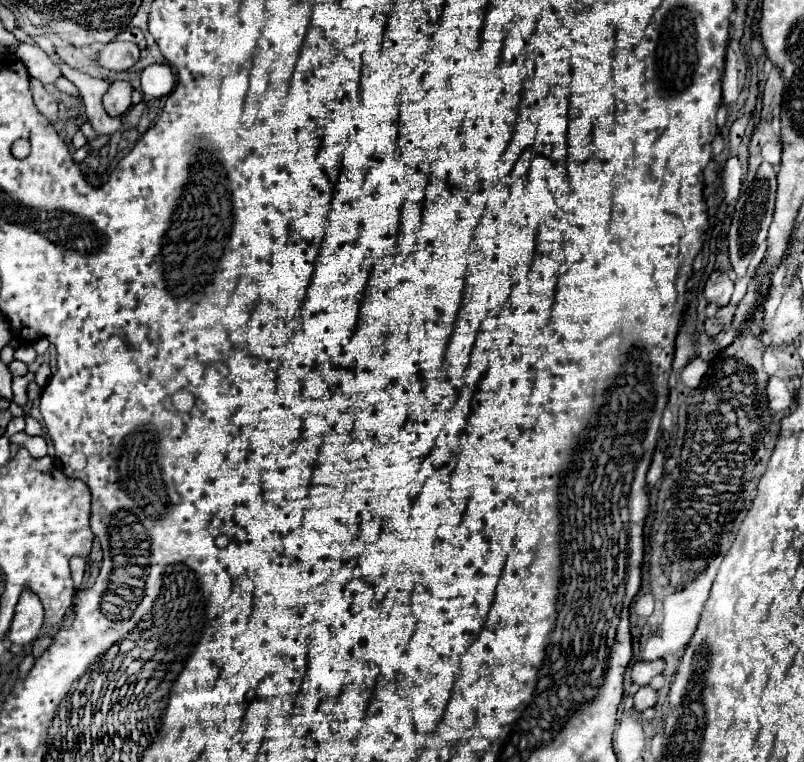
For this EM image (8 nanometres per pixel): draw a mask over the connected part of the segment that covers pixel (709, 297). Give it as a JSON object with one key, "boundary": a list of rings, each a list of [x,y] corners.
{"boundary":[[[713,272],[705,282],[703,294],[709,304],[717,304],[719,308],[723,308],[733,294],[733,280],[725,272]]]}

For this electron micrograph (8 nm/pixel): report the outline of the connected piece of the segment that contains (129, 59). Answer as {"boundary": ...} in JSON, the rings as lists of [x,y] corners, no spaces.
{"boundary":[[[109,42],[99,52],[99,64],[113,72],[127,70],[137,60],[139,60],[139,46],[135,42]]]}

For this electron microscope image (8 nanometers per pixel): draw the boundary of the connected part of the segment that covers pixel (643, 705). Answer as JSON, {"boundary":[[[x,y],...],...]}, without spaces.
{"boundary":[[[643,686],[633,694],[633,710],[635,712],[643,712],[647,708],[653,708],[655,702],[657,702],[657,692],[651,690],[649,686]]]}

